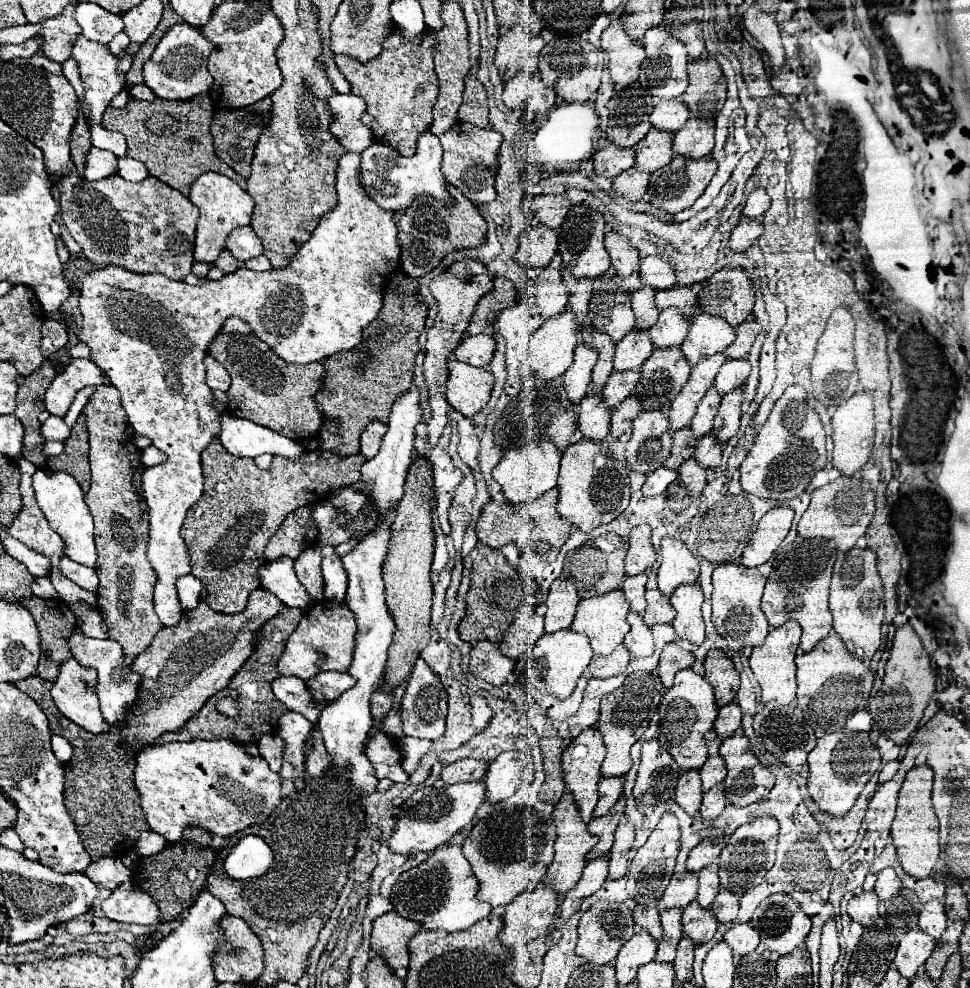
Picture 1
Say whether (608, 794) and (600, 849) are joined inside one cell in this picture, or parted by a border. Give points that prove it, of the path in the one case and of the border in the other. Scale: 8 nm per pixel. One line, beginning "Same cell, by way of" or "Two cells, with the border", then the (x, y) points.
Two cells, with the border (592, 818), (603, 817), (603, 815), (609, 813), (615, 806), (615, 803), (618, 803), (618, 800), (623, 796)

